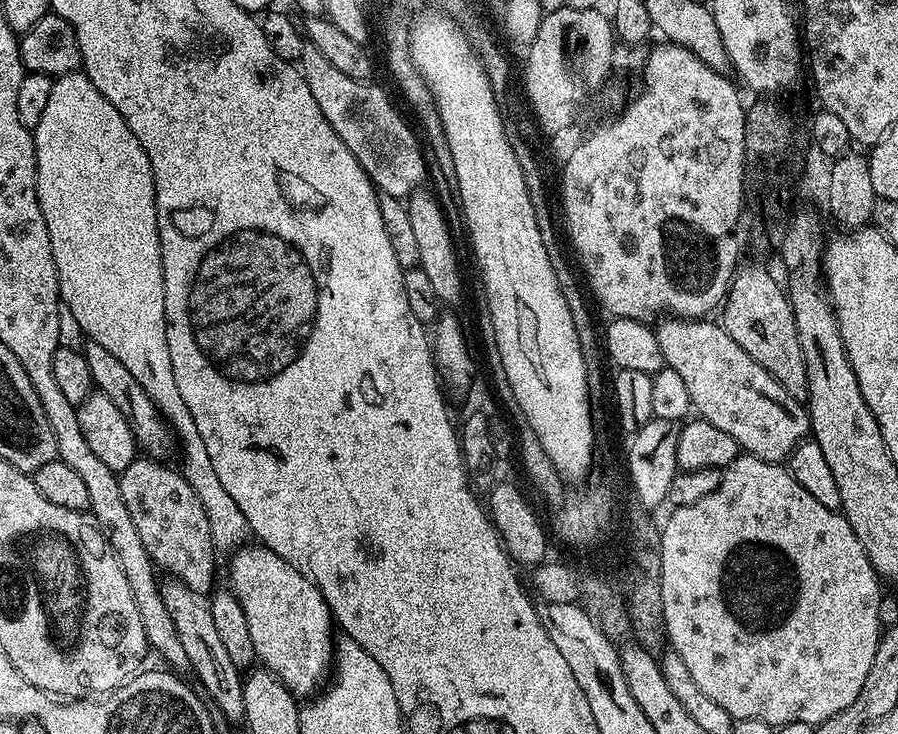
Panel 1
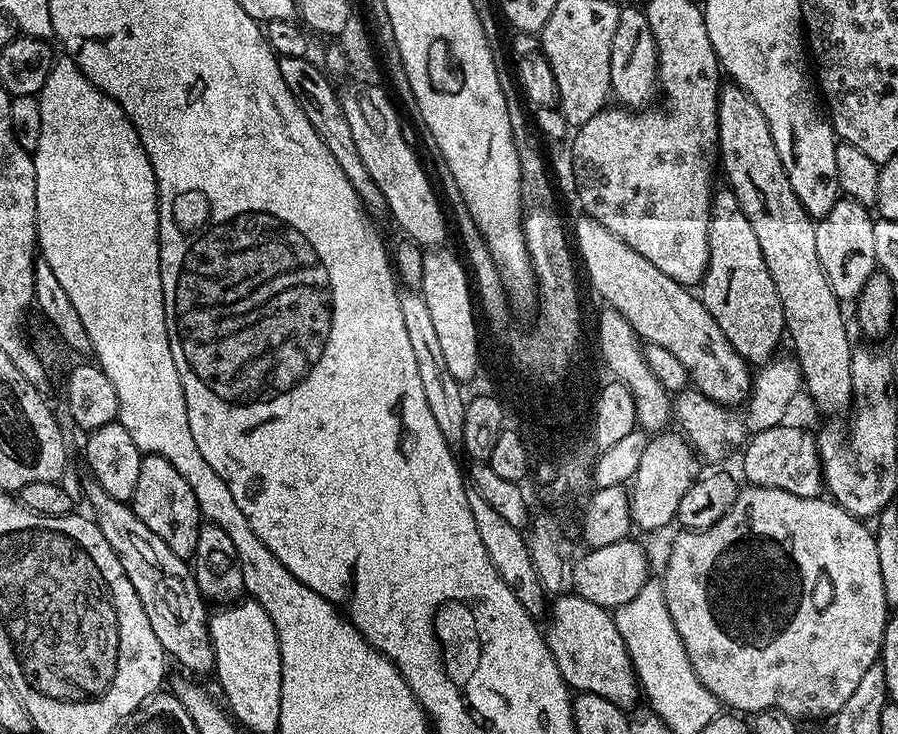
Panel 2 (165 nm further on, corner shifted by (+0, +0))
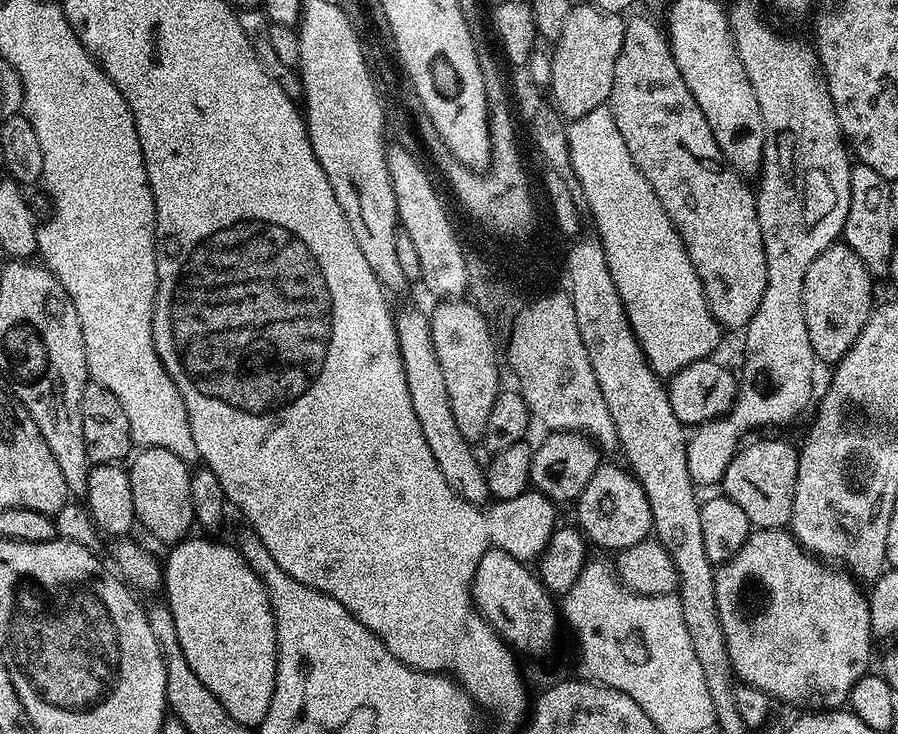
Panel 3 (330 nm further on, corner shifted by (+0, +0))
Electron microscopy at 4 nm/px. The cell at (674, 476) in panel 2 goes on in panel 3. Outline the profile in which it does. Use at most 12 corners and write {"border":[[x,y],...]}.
{"border":[[601,463],[574,502],[589,545],[653,535],[650,502],[627,467]]}

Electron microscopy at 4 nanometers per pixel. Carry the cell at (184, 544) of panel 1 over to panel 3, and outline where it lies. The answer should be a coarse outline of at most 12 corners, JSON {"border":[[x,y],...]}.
{"border":[[140,448],[136,524],[165,546],[194,528],[189,465]]}

